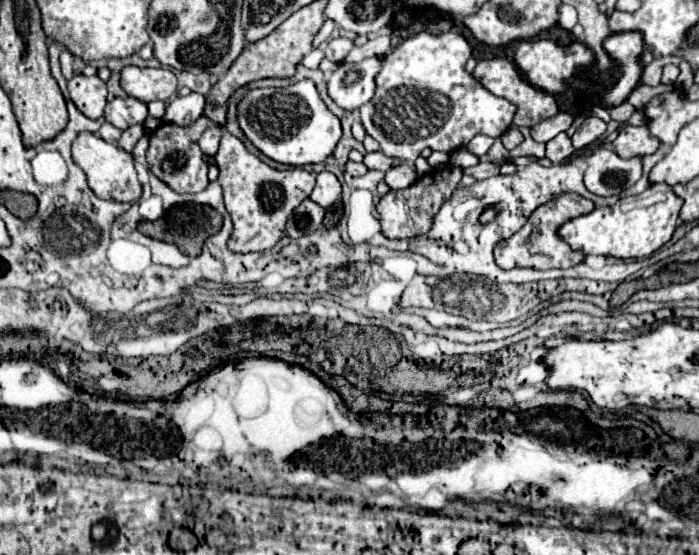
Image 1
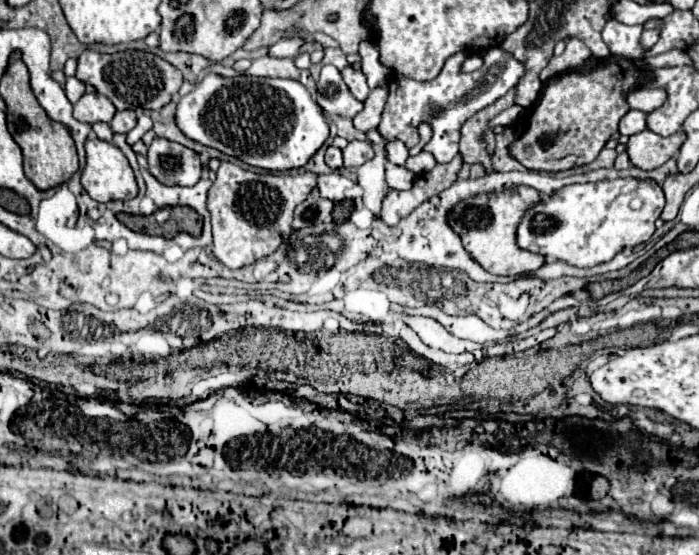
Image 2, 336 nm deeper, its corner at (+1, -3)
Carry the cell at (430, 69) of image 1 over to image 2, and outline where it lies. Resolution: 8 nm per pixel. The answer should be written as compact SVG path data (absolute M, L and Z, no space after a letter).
M502 48L486 50L482 58L482 68L472 74L464 74L460 70L462 60L462 52L450 56L442 72L430 82L418 82L402 78L402 74L394 74L390 80L390 94L382 112L382 120L378 124L378 132L386 140L402 140L408 148L412 148L420 142L418 124L428 122L432 126L432 138L422 150L430 152L436 158L436 162L450 162L458 154L458 138L462 124L478 110L490 106L494 100L504 96L526 74L524 62L516 60L510 52Z

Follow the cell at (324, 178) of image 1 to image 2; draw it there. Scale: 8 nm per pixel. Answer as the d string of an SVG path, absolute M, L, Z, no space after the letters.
M332 172L332 174L322 174L318 176L318 190L322 194L322 198L328 198L332 202L340 202L344 200L344 192L348 188L352 188L354 182L338 172Z

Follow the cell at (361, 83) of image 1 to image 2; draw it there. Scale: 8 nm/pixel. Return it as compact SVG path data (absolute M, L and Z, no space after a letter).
M324 66L318 78L318 104L320 108L330 114L330 116L346 116L346 118L354 118L364 104L358 102L348 86L342 80L342 74L338 68L334 66Z

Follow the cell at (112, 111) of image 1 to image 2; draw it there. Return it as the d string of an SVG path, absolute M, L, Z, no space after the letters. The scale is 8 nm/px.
M122 110L116 112L116 116L110 122L110 128L120 134L128 134L136 126L136 112L134 110Z

